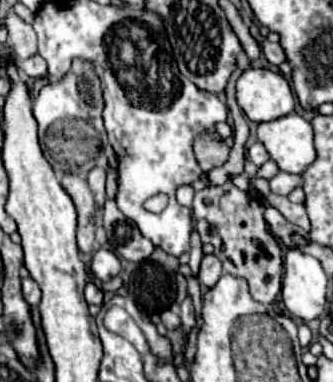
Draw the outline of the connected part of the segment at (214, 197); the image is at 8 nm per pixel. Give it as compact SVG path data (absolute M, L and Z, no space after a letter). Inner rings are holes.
M232 181L220 187L196 191L192 201L192 215L196 217L196 229L202 243L210 243L214 247L214 255L222 261L224 271L240 275L248 281L256 301L270 305L280 295L282 247L268 231L262 211L262 203L254 195L240 191Z

